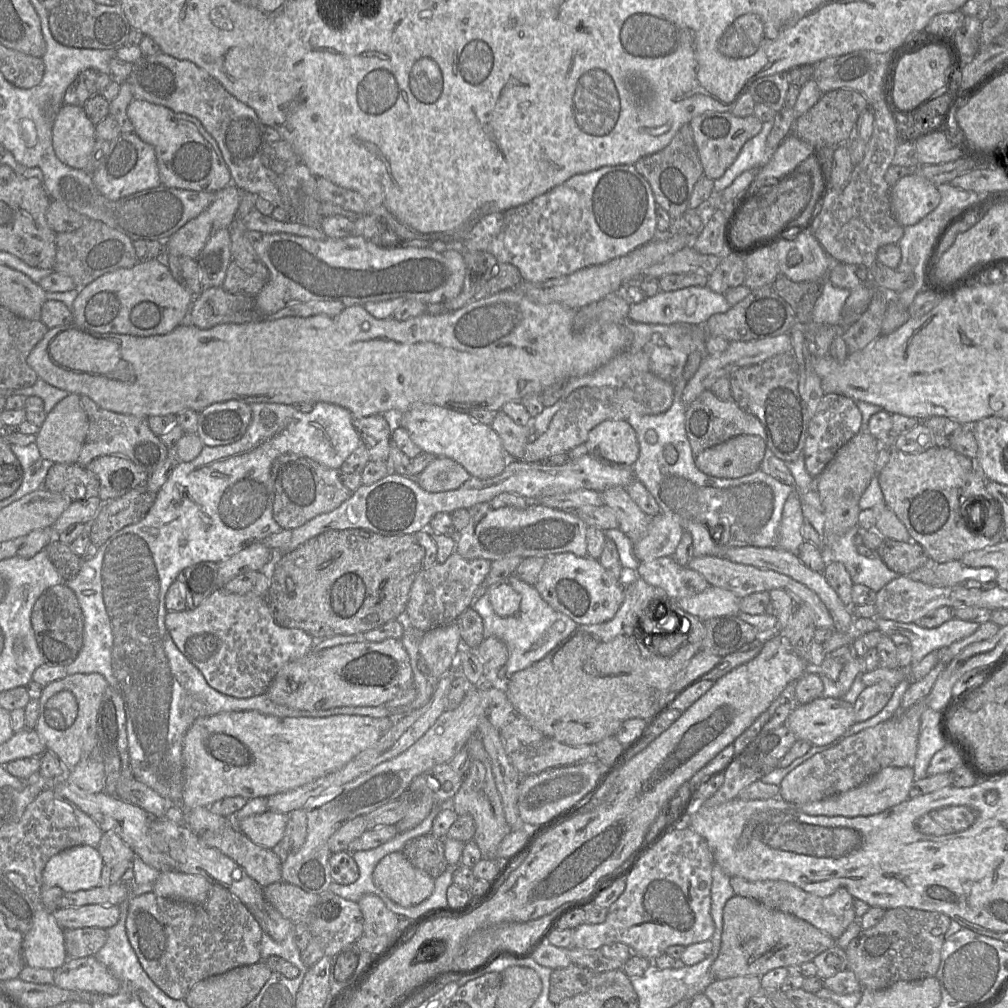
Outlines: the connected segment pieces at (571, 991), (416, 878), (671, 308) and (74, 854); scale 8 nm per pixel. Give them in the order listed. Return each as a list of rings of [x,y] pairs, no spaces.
[[[573,963],[553,969],[550,975],[549,1000],[557,1005],[566,998],[586,992],[596,974],[589,968]]]
[[[402,852],[383,857],[373,871],[373,882],[392,901],[403,907],[417,905],[434,890],[434,878],[415,868]]]
[[[691,286],[670,292],[659,291],[652,297],[646,297],[640,303],[630,304],[628,319],[643,324],[672,325],[685,323],[704,326],[712,315],[725,313],[731,307],[725,294],[716,293],[707,286]]]
[[[77,846],[53,856],[42,873],[42,890],[57,886],[66,893],[100,885],[103,859],[97,848]]]

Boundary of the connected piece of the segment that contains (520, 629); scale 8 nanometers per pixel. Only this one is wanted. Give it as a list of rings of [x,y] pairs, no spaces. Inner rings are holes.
[[[515,574],[508,577],[510,585],[521,596],[520,609],[517,614],[509,617],[498,616],[490,603],[489,590],[477,601],[473,602],[471,607],[482,617],[484,626],[484,638],[496,637],[503,641],[508,649],[508,660],[501,672],[502,679],[506,679],[517,671],[523,670],[537,661],[543,659],[550,651],[552,651],[564,638],[575,630],[578,624],[567,615],[552,608],[539,594],[535,586],[530,585]],[[556,621],[563,621],[565,629],[553,635],[541,646],[537,646],[536,642],[548,630],[548,628]]]

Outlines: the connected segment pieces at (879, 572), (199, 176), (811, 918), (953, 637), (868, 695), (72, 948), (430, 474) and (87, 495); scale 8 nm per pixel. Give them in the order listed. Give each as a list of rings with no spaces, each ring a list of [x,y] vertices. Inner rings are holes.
[[[858,525],[850,528],[828,548],[828,561],[842,563],[847,569],[853,584],[863,584],[875,592],[899,576],[877,555],[865,557],[855,545],[855,537],[861,529]]]
[[[133,99],[130,102],[127,107],[127,116],[134,126],[134,133],[136,133],[142,141],[154,147],[162,185],[179,189],[215,193],[231,184],[232,177],[217,142],[206,131],[197,118],[186,113],[177,113],[165,106],[139,99]]]
[[[734,876],[730,877],[730,885],[736,895],[748,897],[768,908],[794,915],[836,940],[844,933],[850,923],[856,919],[854,899],[844,888],[839,888],[830,896],[819,897],[787,881],[780,880],[749,881]]]
[[[881,617],[875,619],[877,630],[883,634],[900,634],[910,640],[911,665],[916,665],[929,653],[973,634],[980,625],[954,617],[935,628],[923,628],[916,623],[900,623]]]
[[[880,682],[866,687],[854,703],[855,723],[865,721],[878,714],[891,699],[894,687]]]
[[[79,928],[64,931],[64,944],[68,959],[95,955],[106,943],[107,930]]]
[[[437,457],[414,479],[425,491],[437,493],[455,490],[470,477],[466,469],[456,461]]]
[[[54,463],[48,470],[43,487],[73,501],[99,498],[99,479],[78,463]]]

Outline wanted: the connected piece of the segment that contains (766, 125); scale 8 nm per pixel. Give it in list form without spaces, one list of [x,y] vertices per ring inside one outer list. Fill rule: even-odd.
[[[773,119],[763,122],[761,131],[742,147],[734,163],[714,181],[714,193],[721,193],[744,171],[760,169],[768,163],[772,152],[767,147],[767,137],[773,127]]]

